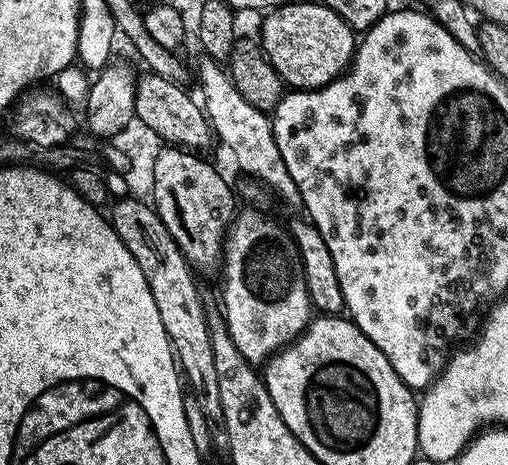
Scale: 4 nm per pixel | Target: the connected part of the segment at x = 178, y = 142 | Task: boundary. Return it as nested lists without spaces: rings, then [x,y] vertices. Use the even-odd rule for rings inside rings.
[[[156,74],[142,75],[137,82],[135,94],[135,116],[155,130],[155,134],[169,146],[176,146],[181,150],[201,150],[209,143],[214,143],[215,135],[202,105],[192,100],[185,93],[182,85],[169,81]]]

